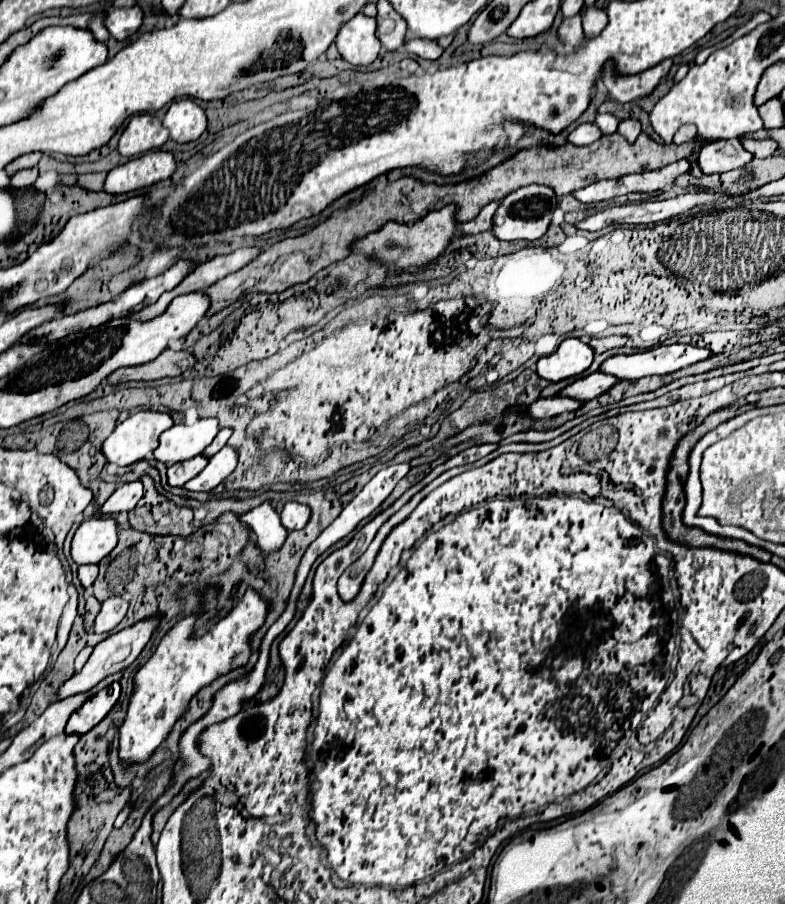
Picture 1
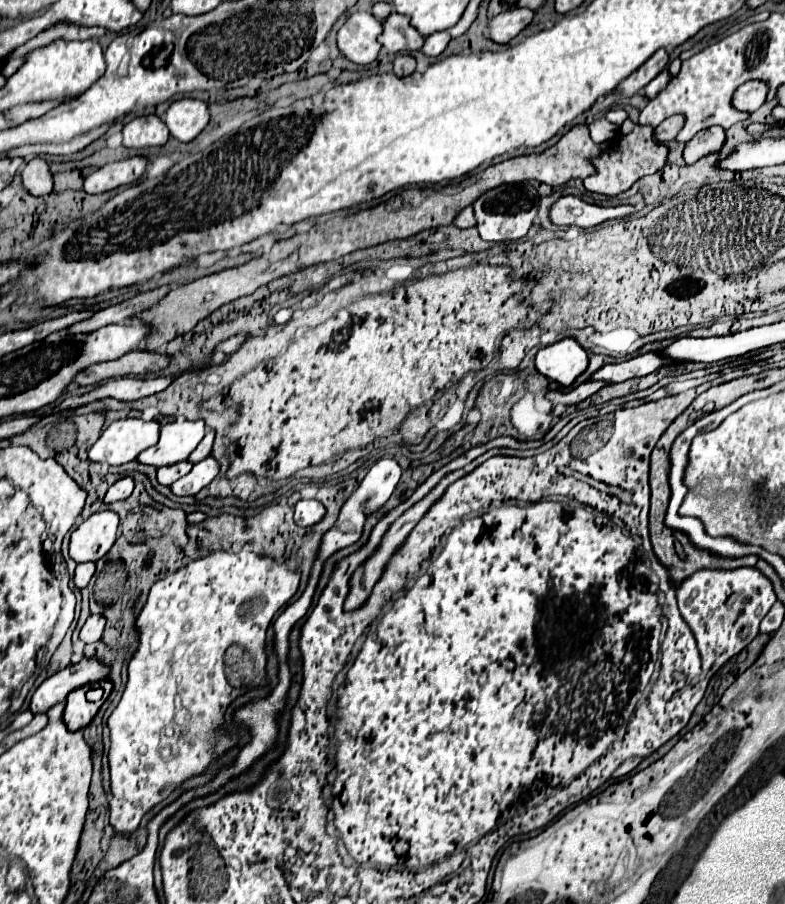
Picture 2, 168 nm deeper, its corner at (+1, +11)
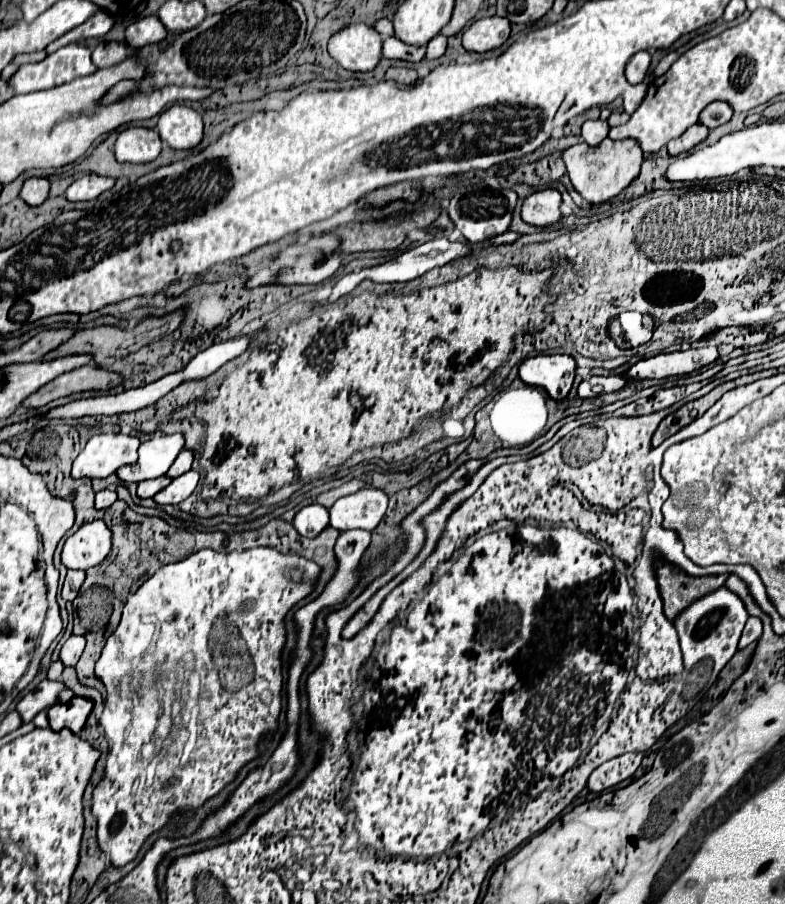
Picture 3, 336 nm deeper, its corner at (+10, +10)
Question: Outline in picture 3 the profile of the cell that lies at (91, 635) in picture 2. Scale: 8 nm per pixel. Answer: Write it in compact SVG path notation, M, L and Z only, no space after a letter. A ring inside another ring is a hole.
M72 635L60 649L60 661L64 667L74 667L84 651L84 637Z

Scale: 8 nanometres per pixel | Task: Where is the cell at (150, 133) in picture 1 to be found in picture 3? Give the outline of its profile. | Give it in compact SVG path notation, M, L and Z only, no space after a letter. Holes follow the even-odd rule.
M128 127L116 139L118 163L148 163L160 155L160 149L158 133L144 127Z

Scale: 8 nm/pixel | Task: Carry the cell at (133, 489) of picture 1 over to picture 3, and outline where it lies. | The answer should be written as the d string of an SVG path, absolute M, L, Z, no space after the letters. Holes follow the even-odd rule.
M104 489L104 491L96 493L96 509L108 509L114 501L116 501L116 491Z

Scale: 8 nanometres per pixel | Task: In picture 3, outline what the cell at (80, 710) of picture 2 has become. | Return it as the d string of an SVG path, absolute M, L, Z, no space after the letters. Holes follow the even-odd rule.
M72 697L72 701L68 701L66 705L56 703L54 707L48 709L50 729L54 729L54 731L70 729L72 733L80 733L90 711L92 711L92 701L88 701L84 697Z

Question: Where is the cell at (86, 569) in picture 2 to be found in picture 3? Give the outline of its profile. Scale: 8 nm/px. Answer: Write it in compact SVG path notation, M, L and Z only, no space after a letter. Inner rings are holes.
M68 571L64 587L62 587L62 599L64 601L74 601L76 595L78 595L78 589L84 583L84 579L86 579L84 571Z

